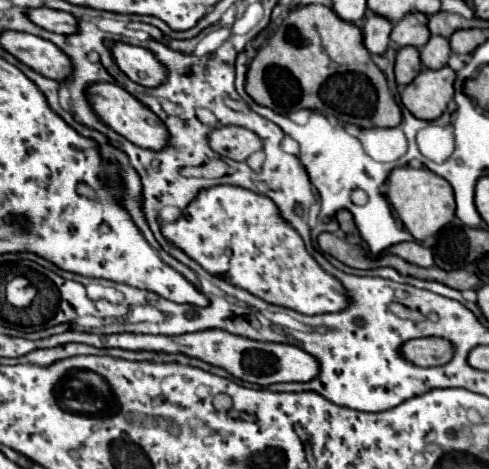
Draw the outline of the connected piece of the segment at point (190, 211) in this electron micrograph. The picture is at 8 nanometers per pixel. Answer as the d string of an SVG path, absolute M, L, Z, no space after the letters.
M213 186L199 192L183 210L183 218L175 224L161 224L161 230L209 274L221 276L269 304L311 316L341 312L351 304L345 286L315 262L303 238L267 196L237 186Z

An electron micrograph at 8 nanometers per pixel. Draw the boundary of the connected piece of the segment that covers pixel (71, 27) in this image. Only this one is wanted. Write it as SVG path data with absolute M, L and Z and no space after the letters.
M37 8L37 10L31 10L29 12L29 18L49 30L49 32L55 32L55 34L77 34L79 28L77 28L77 20L73 14L69 12L61 12L61 10L51 10L51 8Z

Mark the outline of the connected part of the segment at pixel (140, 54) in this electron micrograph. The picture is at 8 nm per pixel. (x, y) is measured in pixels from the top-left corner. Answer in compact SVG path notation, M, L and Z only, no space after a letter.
M117 42L111 48L115 62L119 64L119 68L137 84L145 86L145 88L157 88L167 80L167 68L165 64L161 64L153 52L149 52L147 48L141 46L131 46L131 44L123 44Z

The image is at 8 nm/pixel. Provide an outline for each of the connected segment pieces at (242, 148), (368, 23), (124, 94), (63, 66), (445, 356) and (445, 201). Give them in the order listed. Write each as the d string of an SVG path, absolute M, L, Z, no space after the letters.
M241 126L215 128L209 134L209 144L217 154L231 158L231 160L237 160L237 162L243 162L253 152L263 150L261 138L255 132L241 128Z
M371 14L365 18L363 26L363 44L371 54L383 54L389 46L389 34L393 24L379 14Z
M99 82L93 84L91 88L87 88L87 98L93 106L93 110L97 112L97 116L111 126L117 134L125 136L129 142L133 142L139 148L147 148L147 150L163 150L169 146L169 130L165 128L165 124L159 120L159 116L155 112L151 112L145 104L141 104L133 94L129 94L127 90L123 90L117 84L107 84L107 82Z
M3 32L1 46L45 78L59 82L71 80L73 64L69 56L49 40L25 32Z
M417 338L405 342L401 352L417 366L441 366L453 358L453 344L443 338Z
M395 168L387 178L387 186L387 200L391 202L403 226L413 234L415 240L425 240L427 236L439 232L455 218L457 204L451 184L445 178L431 172L429 168Z

